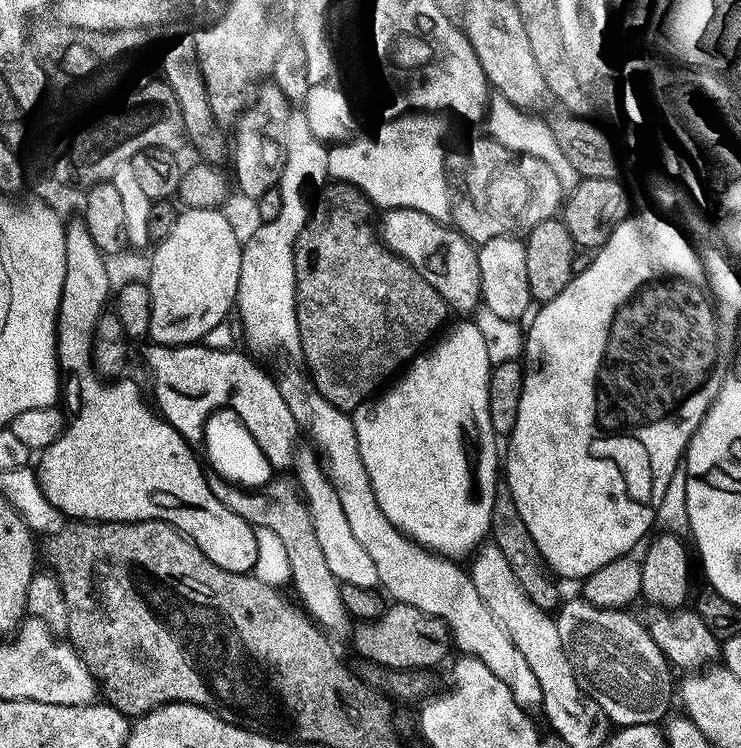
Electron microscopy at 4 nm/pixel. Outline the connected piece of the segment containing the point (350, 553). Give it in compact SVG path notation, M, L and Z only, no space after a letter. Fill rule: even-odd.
M301 451L294 464L295 479L303 495L304 503L310 510L310 518L314 522L314 534L318 534L318 543L322 546L322 554L326 557L326 566L330 566L334 578L341 584L350 583L351 586L360 586L375 589L380 584L378 569L370 554L354 538L350 531L350 522L346 522L346 514L342 510L342 502L338 502L338 494L334 494L332 482L324 471L323 463L318 459L315 451Z

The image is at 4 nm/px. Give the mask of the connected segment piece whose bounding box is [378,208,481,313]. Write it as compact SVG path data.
M389 208L378 220L380 243L389 248L400 259L405 260L448 305L453 313L472 312L481 303L480 271L478 270L477 249L455 227L436 221L420 210Z

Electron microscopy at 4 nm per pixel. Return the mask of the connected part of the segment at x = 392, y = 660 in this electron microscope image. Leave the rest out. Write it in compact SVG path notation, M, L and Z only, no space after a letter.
M399 602L389 603L375 622L357 623L350 640L366 659L381 664L381 669L397 672L429 670L454 652L452 631L444 622L418 610L418 606Z

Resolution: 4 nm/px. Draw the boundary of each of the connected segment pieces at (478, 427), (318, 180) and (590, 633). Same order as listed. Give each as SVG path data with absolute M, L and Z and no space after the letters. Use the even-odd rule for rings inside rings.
M460 324L449 336L443 336L441 335L427 350L421 351L407 365L406 371L395 381L397 384L388 393L385 391L379 398L365 400L355 408L351 417L354 434L358 438L358 454L362 454L362 466L366 466L366 474L370 474L370 486L374 490L374 498L378 502L382 514L386 514L386 518L390 518L390 522L399 532L409 536L423 548L435 552L436 555L449 558L461 558L460 556L468 558L481 544L485 543L486 537L489 535L492 526L494 494L498 483L498 456L496 460L498 437L496 431L490 426L490 406L488 405L488 374L490 371L486 352L488 340L485 330L483 331L476 324Z
M293 111L286 122L286 162L282 166L282 178L278 185L282 194L282 211L279 212L278 218L263 221L259 225L261 228L249 240L245 239L240 249L242 270L238 278L238 294L234 308L237 313L240 311L240 324L244 327L244 336L248 339L249 349L257 348L260 352L289 352L296 357L301 355L296 313L294 246L298 234L302 234L302 226L306 226L308 213L318 193L325 187L328 179L328 148L325 141L318 139L310 130L310 124L303 111Z
M577 598L565 599L554 616L558 638L562 638L562 650L566 650L566 658L570 658L578 686L608 715L613 725L624 724L625 729L639 724L660 724L669 715L672 700L674 704L673 669L664 657L664 651L656 645L647 627L628 614L624 610L595 608L589 600Z

